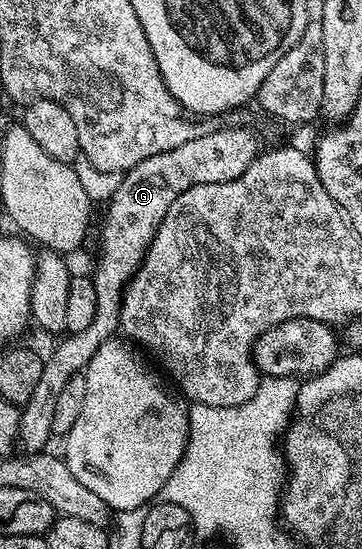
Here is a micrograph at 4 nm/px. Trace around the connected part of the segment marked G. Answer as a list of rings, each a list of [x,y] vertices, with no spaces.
[[[226,126],[223,130],[207,129],[196,140],[188,140],[188,144],[180,144],[180,148],[172,148],[168,152],[160,152],[156,156],[148,156],[148,160],[140,160],[131,170],[125,171],[117,179],[118,187],[106,206],[106,215],[102,218],[102,247],[98,250],[98,271],[92,274],[96,288],[96,317],[84,332],[67,333],[62,342],[44,358],[44,373],[40,376],[36,388],[32,391],[32,400],[21,407],[20,428],[17,445],[23,446],[26,454],[41,454],[52,439],[52,411],[56,408],[56,399],[64,384],[72,380],[72,376],[83,373],[86,366],[96,356],[100,344],[119,333],[118,317],[122,311],[122,296],[126,285],[138,270],[144,256],[150,251],[152,240],[164,220],[168,216],[168,208],[172,208],[176,196],[184,196],[188,188],[196,188],[200,184],[224,184],[224,180],[236,180],[252,160],[260,153],[258,138],[246,126]]]

